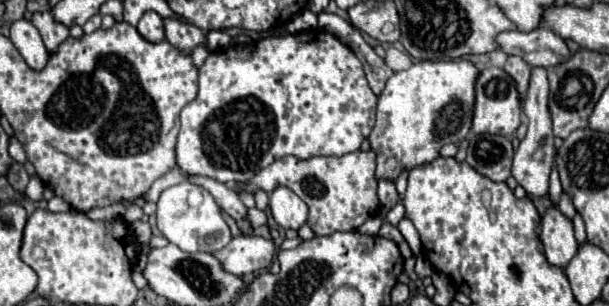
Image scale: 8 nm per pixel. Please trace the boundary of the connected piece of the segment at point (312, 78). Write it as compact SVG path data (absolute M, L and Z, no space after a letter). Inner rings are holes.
M320 28L300 32L300 34L288 34L288 36L270 36L256 40L254 44L244 44L244 46L230 46L226 50L216 50L210 52L206 62L200 68L200 90L198 96L186 104L180 112L180 132L176 140L176 164L180 166L182 172L186 174L200 174L214 178L218 182L246 182L252 178L252 174L260 172L264 166L272 164L278 158L284 156L296 156L298 160L308 160L314 156L344 156L348 152L356 152L360 144L368 138L372 126L374 126L374 116L376 116L376 94L370 90L366 76L364 76L364 66L358 60L358 56L342 44L334 34L324 32Z

